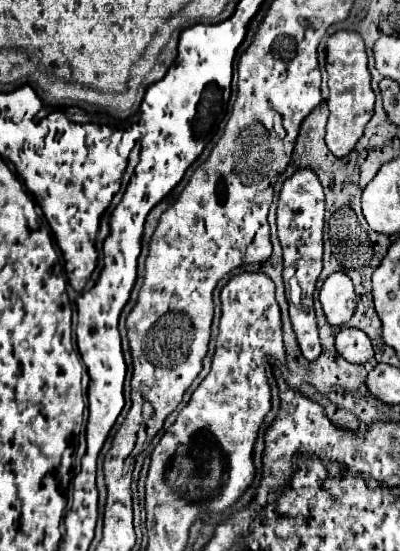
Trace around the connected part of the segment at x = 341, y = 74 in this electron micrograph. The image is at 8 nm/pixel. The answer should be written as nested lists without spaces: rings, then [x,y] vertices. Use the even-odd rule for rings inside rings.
[[[339,30],[335,32],[329,42],[327,42],[327,74],[329,74],[329,122],[327,122],[327,136],[325,144],[327,148],[337,156],[343,158],[347,156],[357,140],[363,136],[365,124],[373,116],[373,104],[375,104],[375,94],[371,90],[371,74],[367,70],[367,54],[363,40],[357,32],[347,32]]]

